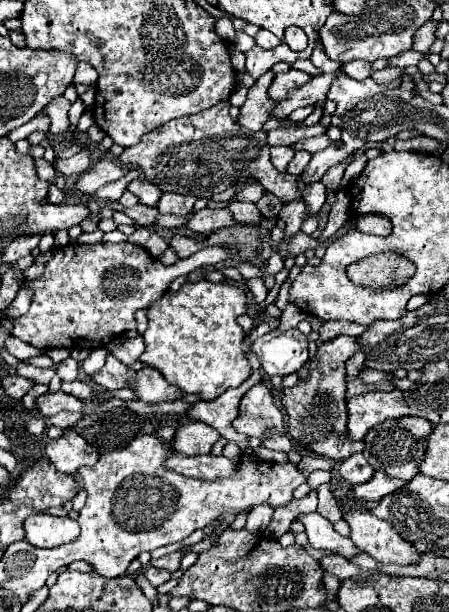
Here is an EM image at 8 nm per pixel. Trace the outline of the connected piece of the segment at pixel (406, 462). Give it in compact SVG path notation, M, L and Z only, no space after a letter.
M400 417L392 421L384 421L364 437L364 457L374 467L374 471L384 471L402 481L412 481L420 473L420 463L426 455L426 439L432 433L432 423L422 417Z

